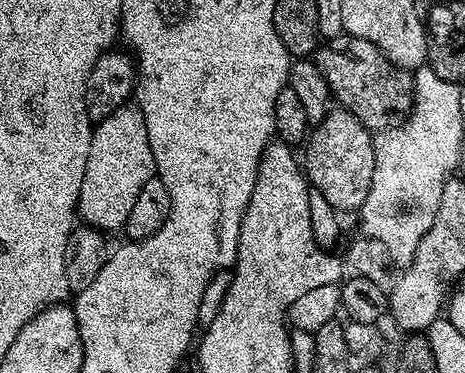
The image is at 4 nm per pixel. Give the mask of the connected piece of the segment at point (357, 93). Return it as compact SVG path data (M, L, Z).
M341 34L321 43L314 53L314 59L322 78L326 78L335 103L354 113L369 130L395 128L408 119L412 99L416 97L413 73L390 62L382 50L374 46L374 42Z

